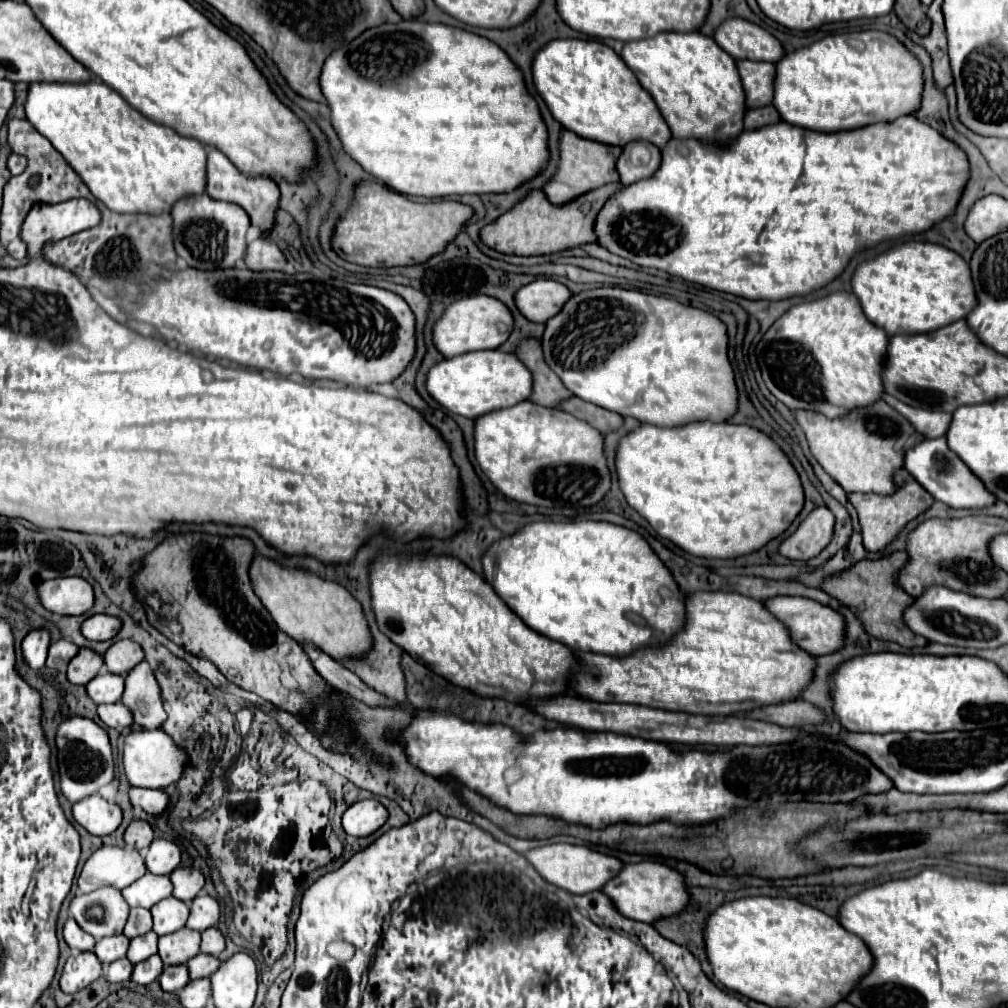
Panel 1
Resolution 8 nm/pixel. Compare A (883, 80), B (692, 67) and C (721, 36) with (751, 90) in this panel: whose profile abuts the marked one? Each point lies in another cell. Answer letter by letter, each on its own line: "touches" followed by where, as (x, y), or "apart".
A: touches (772, 84)
B: touches (740, 84)
C: touches (755, 60)

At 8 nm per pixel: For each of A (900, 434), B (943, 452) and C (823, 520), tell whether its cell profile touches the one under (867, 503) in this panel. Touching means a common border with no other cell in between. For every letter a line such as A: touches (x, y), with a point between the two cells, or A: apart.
A: touches (881, 493)
B: touches (919, 483)
C: apart

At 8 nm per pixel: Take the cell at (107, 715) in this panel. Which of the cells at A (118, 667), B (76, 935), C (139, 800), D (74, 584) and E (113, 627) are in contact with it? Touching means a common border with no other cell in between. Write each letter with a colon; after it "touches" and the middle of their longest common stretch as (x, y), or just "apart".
A: apart
B: apart
C: apart
D: apart
E: apart

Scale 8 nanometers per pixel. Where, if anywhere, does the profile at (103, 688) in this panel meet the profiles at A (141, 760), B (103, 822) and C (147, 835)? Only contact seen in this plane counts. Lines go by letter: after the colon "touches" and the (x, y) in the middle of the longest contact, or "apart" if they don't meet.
A: apart
B: apart
C: apart

